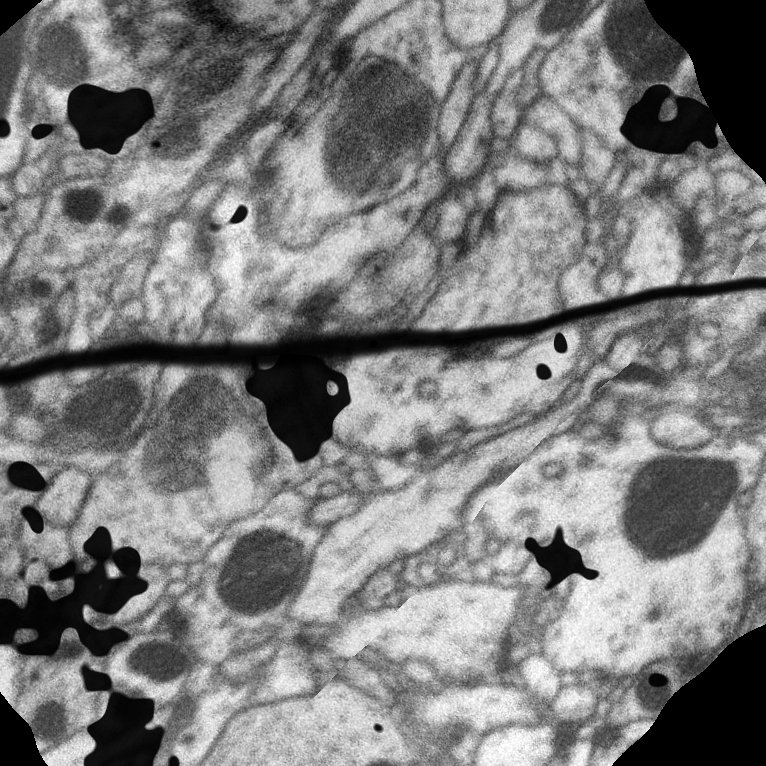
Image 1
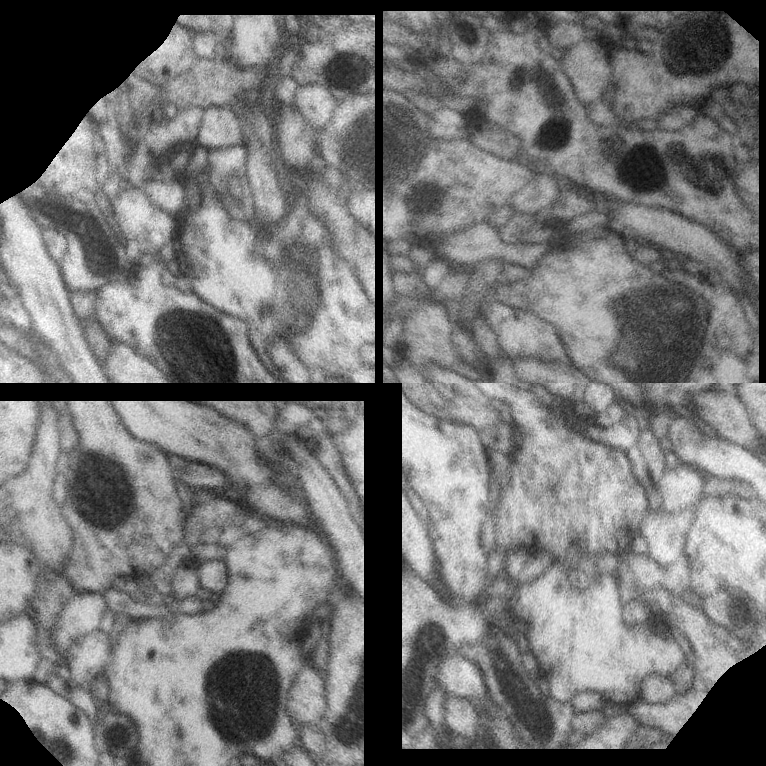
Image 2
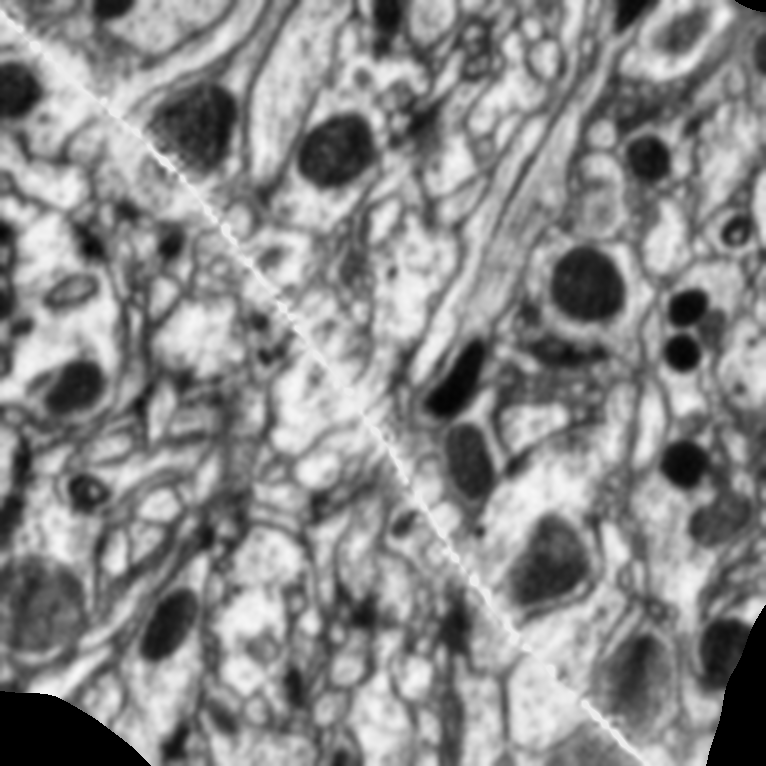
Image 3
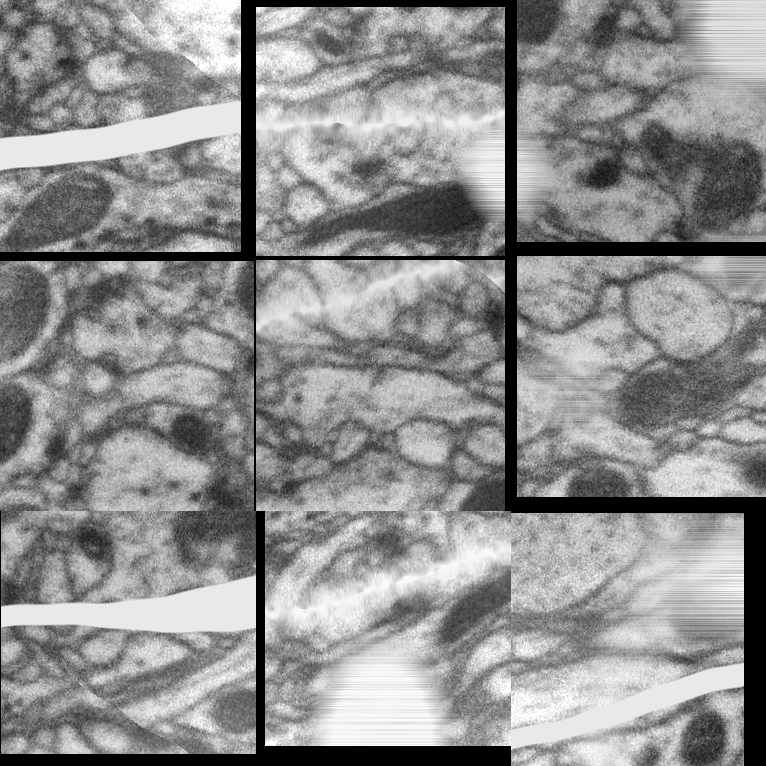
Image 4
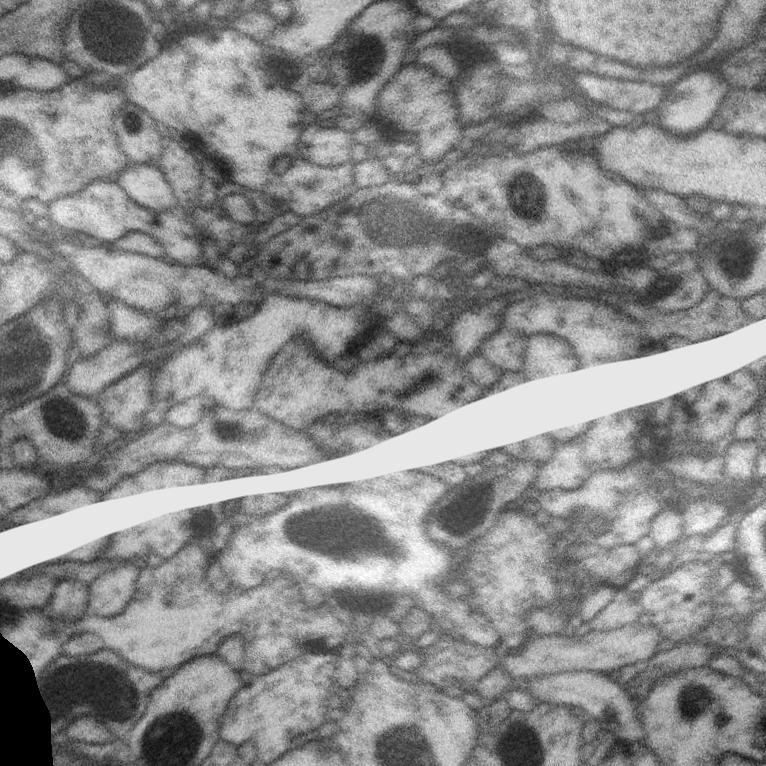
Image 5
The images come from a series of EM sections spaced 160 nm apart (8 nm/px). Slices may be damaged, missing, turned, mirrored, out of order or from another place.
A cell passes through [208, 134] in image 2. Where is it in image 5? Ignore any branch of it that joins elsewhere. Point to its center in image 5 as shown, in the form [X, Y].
[741, 460]

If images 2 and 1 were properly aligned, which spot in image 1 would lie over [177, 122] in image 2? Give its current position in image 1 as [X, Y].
[43, 549]

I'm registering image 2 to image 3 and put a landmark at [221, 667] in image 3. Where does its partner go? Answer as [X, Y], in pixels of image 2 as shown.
[612, 698]

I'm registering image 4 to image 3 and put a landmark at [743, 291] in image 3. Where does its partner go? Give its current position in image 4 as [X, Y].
[238, 444]

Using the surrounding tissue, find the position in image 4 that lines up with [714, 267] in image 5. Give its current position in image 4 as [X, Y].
[310, 50]

